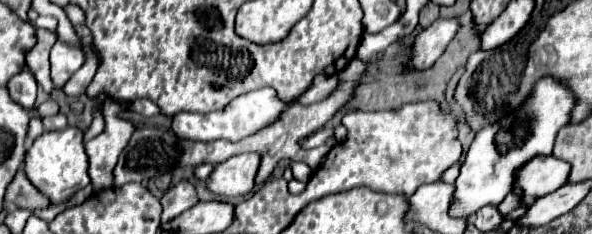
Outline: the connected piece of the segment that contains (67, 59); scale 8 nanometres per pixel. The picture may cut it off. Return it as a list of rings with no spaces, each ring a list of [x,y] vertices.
[[[57,42],[51,50],[51,78],[55,88],[62,89],[75,70],[85,62],[85,54],[79,48]]]

